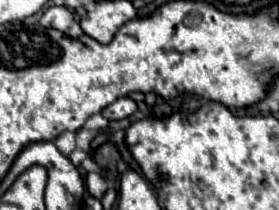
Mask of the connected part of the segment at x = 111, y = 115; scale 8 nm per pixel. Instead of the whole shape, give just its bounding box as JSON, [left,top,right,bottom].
[101,97,137,119]

